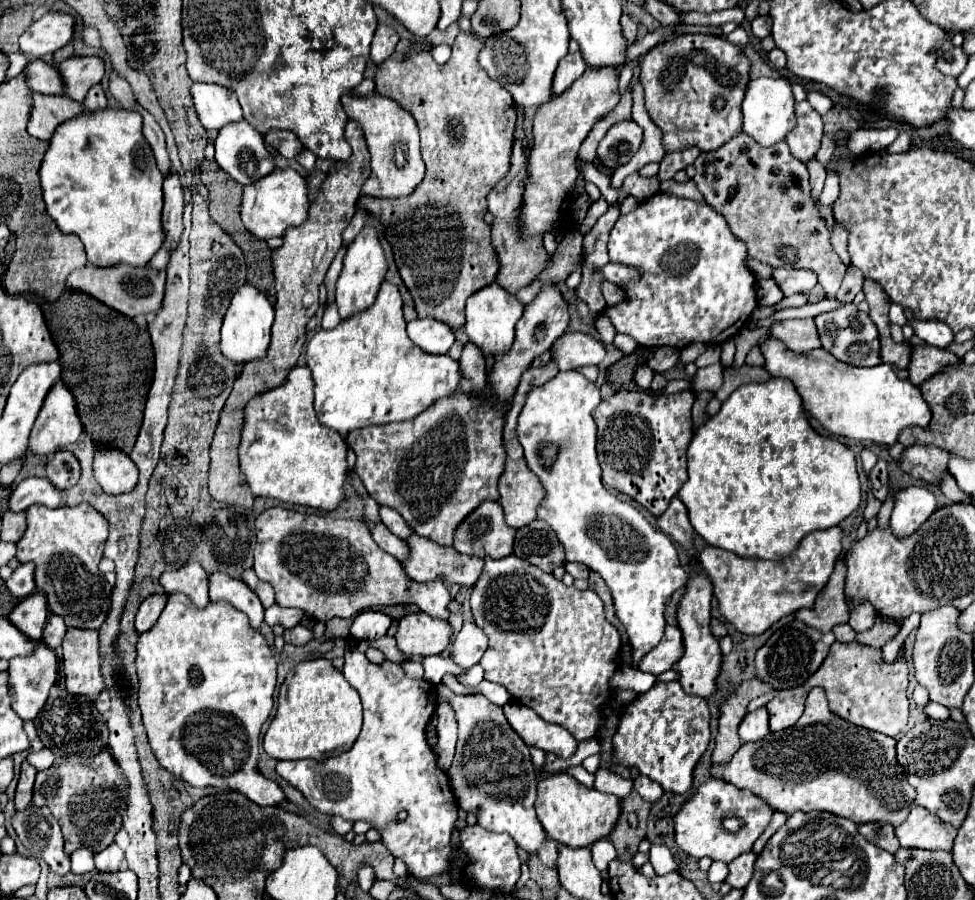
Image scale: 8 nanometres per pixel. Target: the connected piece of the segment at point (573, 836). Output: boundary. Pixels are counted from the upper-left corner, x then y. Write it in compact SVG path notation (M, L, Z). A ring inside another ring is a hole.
M567 773L561 775L549 775L549 777L539 777L537 785L537 817L545 829L545 833L555 839L555 841L567 841L573 847L587 847L593 845L595 841L607 837L621 815L621 799L609 793L601 793L597 789L589 789L569 777Z

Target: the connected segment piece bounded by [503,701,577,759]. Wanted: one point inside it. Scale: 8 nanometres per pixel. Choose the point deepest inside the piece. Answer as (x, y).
(535, 732)

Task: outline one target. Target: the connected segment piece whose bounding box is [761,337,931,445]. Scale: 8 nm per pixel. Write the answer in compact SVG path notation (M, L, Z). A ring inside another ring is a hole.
M767 337L761 343L761 351L765 355L765 369L773 377L791 379L803 399L803 411L837 437L893 445L901 429L909 425L925 427L931 421L929 405L921 397L919 387L899 379L891 365L851 367L837 361L825 349L815 349L813 353L789 351L777 337Z

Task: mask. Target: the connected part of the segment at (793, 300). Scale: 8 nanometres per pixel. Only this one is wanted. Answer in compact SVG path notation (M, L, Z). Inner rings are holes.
M799 293L799 295L791 295L791 297L785 297L781 303L777 303L775 307L777 309L783 309L783 307L801 307L807 303L807 295L805 293Z

